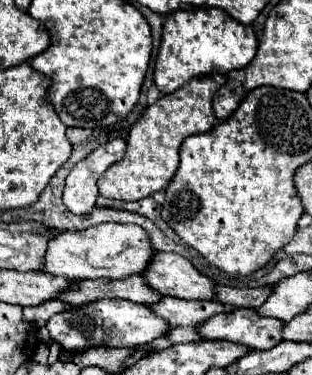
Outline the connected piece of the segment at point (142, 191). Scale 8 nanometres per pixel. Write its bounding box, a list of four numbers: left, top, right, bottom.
[99,73,225,201]

